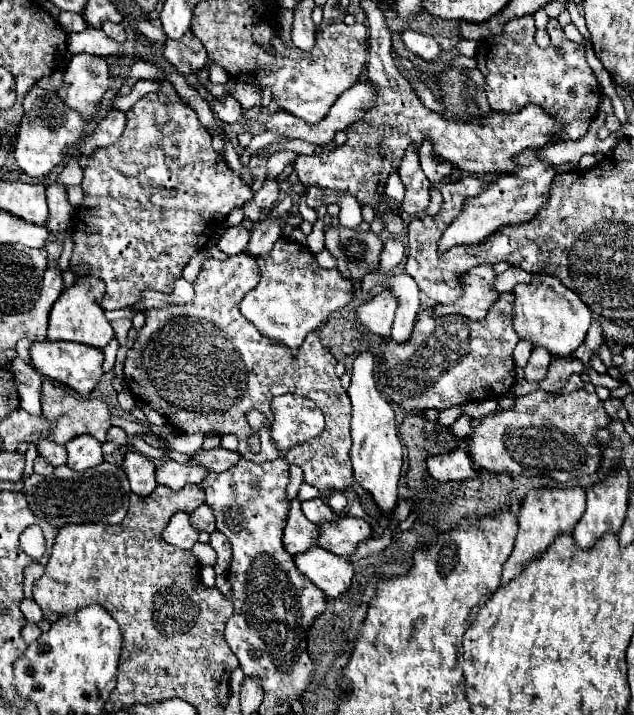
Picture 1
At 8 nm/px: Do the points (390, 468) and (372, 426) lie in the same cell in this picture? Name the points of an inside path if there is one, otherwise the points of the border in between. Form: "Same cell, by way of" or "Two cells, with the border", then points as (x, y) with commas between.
Same cell, by way of (382, 447)

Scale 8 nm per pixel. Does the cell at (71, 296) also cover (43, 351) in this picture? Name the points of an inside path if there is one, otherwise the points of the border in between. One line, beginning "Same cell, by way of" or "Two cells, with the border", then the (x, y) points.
Two cells, with the border (48, 339), (52, 341), (66, 340), (69, 342), (88, 344), (89, 346), (103, 349)

